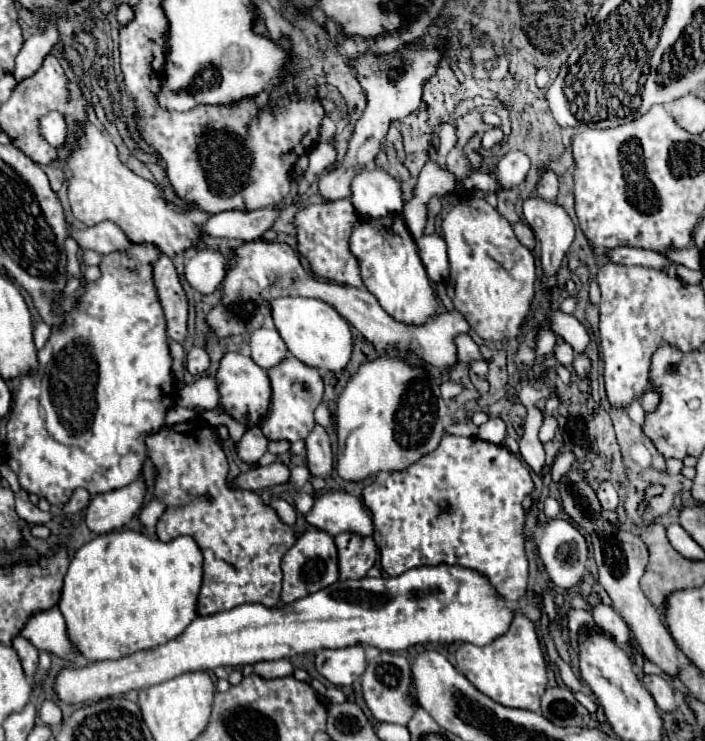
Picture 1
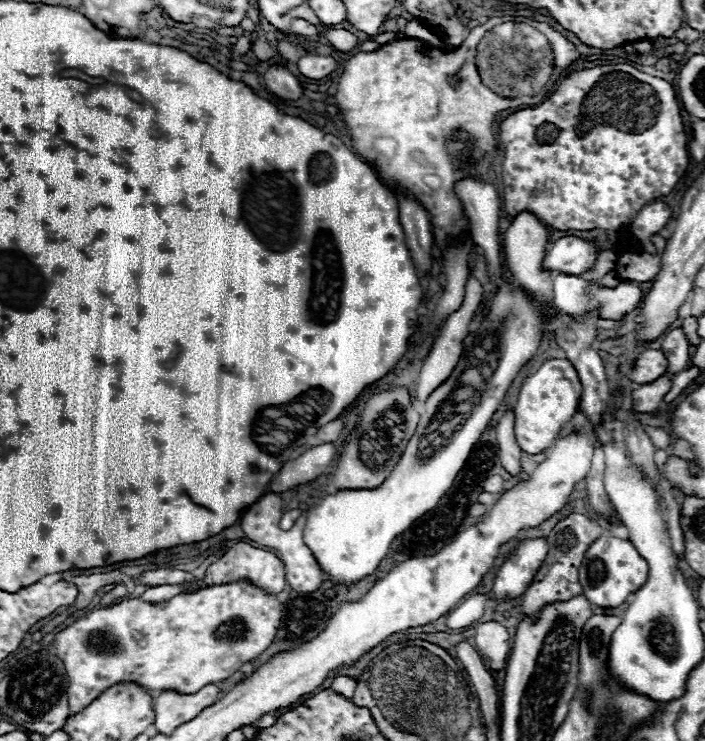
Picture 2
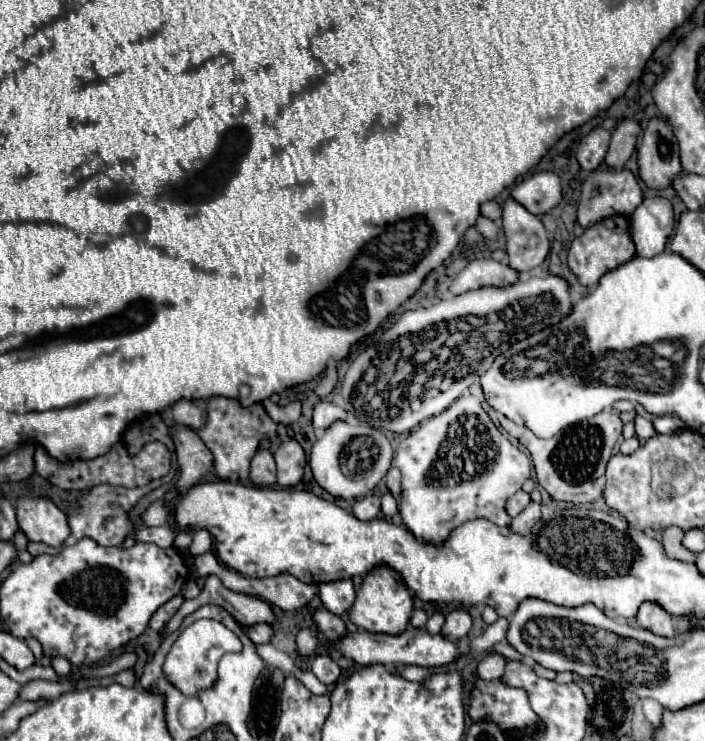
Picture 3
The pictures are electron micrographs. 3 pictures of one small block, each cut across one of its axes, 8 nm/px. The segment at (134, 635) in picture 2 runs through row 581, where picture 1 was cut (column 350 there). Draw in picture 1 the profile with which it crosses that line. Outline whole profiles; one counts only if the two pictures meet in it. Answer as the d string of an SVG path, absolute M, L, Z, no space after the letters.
M398 214L376 220L360 218L358 226L354 226L350 236L350 250L360 260L362 280L366 288L376 296L380 306L394 320L402 324L422 326L432 316L436 316L436 308L438 308L436 292L418 256L416 242Z

